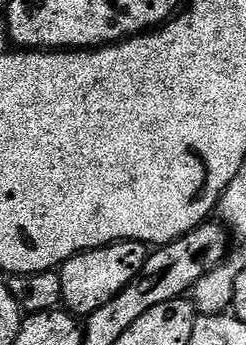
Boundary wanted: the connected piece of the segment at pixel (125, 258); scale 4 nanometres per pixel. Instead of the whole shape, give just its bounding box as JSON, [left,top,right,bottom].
[60,239,147,317]

